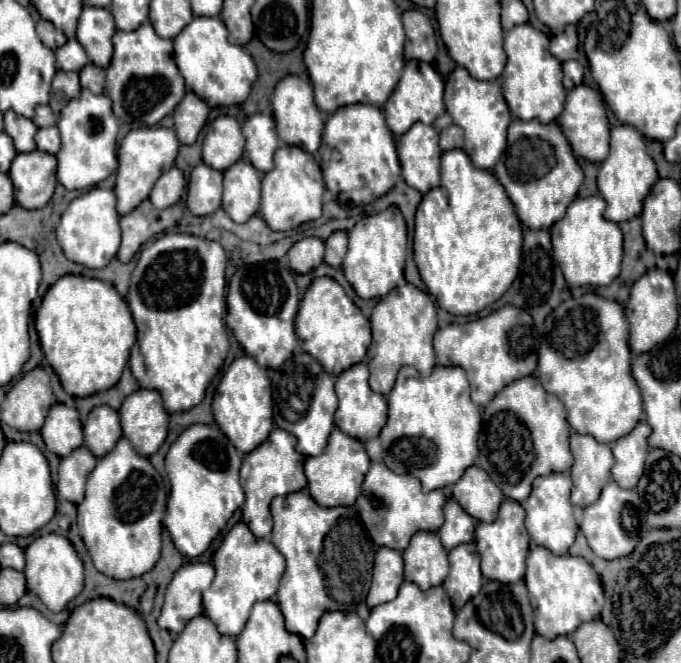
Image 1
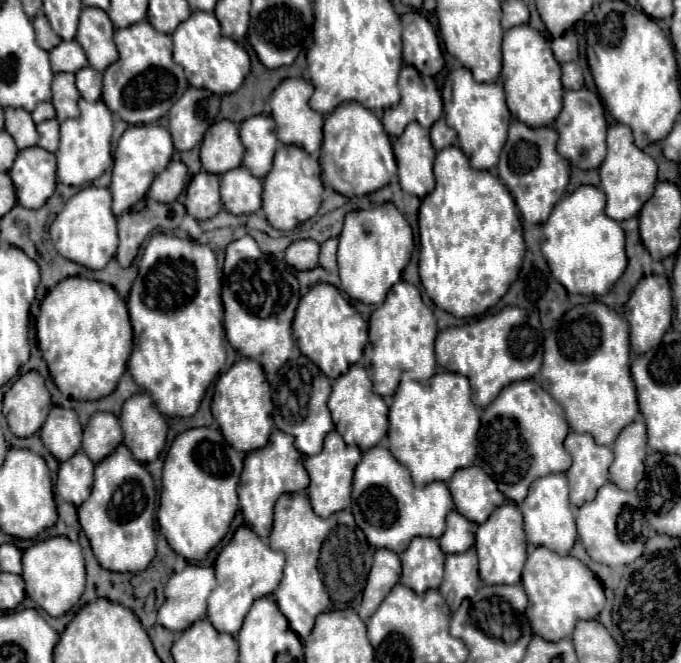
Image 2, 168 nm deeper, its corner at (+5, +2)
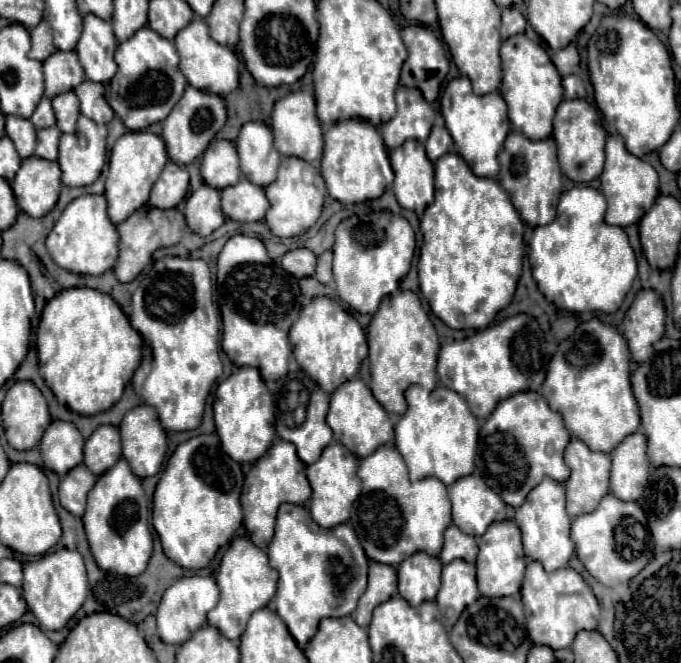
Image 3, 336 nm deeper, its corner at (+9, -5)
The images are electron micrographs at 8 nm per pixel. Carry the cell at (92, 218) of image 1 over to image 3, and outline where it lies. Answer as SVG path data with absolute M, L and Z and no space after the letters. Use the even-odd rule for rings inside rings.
M82 195L74 199L48 233L46 247L54 263L70 273L102 275L112 269L118 255L118 233L116 225L108 219L104 195Z

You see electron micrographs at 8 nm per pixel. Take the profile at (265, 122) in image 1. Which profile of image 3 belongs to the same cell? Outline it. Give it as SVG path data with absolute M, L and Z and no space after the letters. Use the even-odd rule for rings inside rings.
M246 123L236 139L236 151L240 155L240 171L248 181L266 187L276 179L280 153L272 145L272 131L266 123Z

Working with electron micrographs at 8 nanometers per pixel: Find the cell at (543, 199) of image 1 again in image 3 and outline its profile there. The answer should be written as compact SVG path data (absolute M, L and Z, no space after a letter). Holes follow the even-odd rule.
M510 133L504 143L504 151L498 155L498 159L498 181L508 191L524 223L530 227L552 223L552 219L556 217L556 203L562 193L562 173L560 165L556 163L556 143L552 139L532 141L520 133Z

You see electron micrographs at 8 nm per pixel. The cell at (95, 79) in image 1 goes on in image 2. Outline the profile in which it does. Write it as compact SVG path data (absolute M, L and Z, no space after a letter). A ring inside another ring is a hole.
M84 66L76 72L76 86L88 102L98 102L102 96L102 72L94 70L92 66Z

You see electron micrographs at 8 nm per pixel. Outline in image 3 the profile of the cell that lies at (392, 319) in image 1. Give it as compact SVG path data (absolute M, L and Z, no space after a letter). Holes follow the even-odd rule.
M396 291L382 299L368 327L368 347L370 353L360 369L368 369L365 383L386 411L398 415L406 411L404 391L410 385L420 385L428 391L436 387L436 357L440 351L438 333L416 293Z

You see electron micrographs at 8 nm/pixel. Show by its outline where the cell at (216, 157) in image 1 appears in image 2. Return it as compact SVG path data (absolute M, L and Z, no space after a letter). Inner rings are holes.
M220 120L208 128L200 144L202 168L212 174L224 174L238 168L242 162L244 146L240 144L238 126L232 120Z

